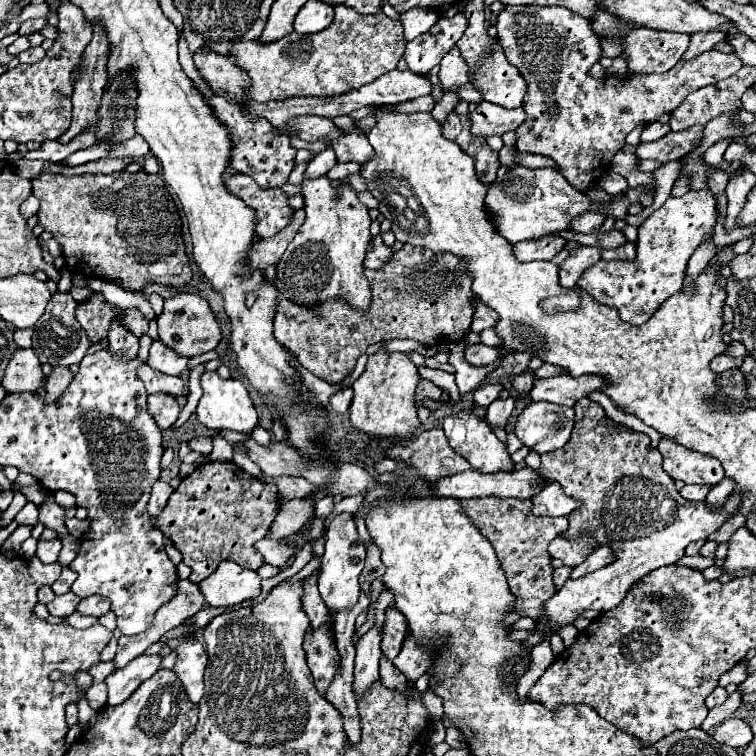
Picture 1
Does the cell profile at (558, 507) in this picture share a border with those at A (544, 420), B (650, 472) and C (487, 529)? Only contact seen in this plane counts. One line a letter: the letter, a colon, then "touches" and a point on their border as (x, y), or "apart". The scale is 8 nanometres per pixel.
A: apart
B: touches (566, 494)
C: touches (544, 516)

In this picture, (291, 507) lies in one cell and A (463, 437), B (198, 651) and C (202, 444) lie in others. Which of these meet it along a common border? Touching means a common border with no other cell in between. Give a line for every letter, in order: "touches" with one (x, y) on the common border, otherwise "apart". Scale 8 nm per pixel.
A: apart
B: apart
C: apart

